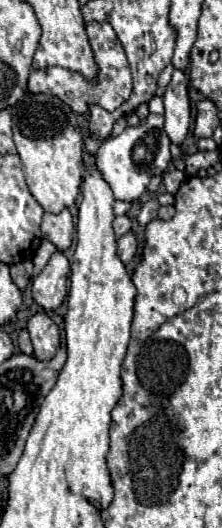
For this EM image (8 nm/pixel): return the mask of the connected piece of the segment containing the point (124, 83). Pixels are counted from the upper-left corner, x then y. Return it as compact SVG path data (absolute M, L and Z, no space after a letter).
M107 22L87 24L87 38L95 52L95 62L99 66L95 82L87 82L83 76L79 76L79 72L71 72L71 70L63 70L63 68L45 68L45 70L31 72L29 92L57 96L59 100L63 100L67 106L71 106L79 114L87 114L89 104L99 104L109 112L119 108L131 96L131 70L129 70L125 50L123 50L121 42L117 40L113 28Z

